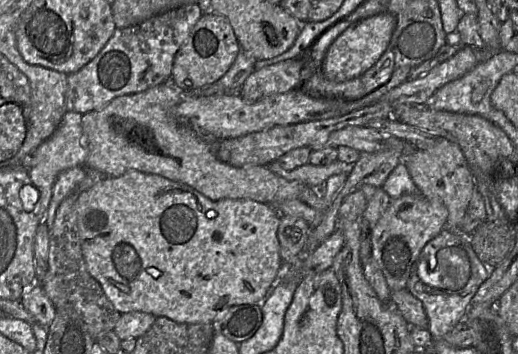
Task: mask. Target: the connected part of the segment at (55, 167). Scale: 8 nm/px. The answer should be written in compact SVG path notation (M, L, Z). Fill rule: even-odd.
M66 111L55 132L47 140L43 141L42 144L36 149L36 151L36 165L29 169L29 176L33 186L39 192L38 203L40 203L42 207L42 212L45 211L46 217L46 211L52 197L53 185L58 175L65 170L69 170L75 167L85 167L86 165L87 145L85 143L82 127L82 115L76 112Z

